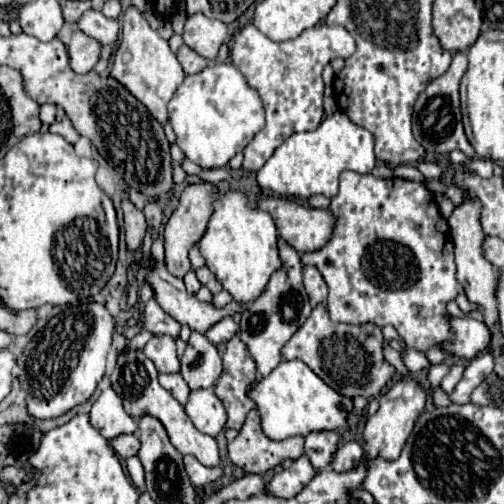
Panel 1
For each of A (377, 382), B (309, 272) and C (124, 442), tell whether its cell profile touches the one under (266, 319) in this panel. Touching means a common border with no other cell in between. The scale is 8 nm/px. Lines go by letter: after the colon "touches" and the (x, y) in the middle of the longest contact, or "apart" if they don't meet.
A: touches (294, 333)
B: touches (305, 288)
C: apart

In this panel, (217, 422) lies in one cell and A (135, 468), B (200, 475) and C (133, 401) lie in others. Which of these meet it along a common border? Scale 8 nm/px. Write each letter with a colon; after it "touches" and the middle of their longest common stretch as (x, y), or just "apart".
A: apart
B: apart
C: touches (195, 425)

